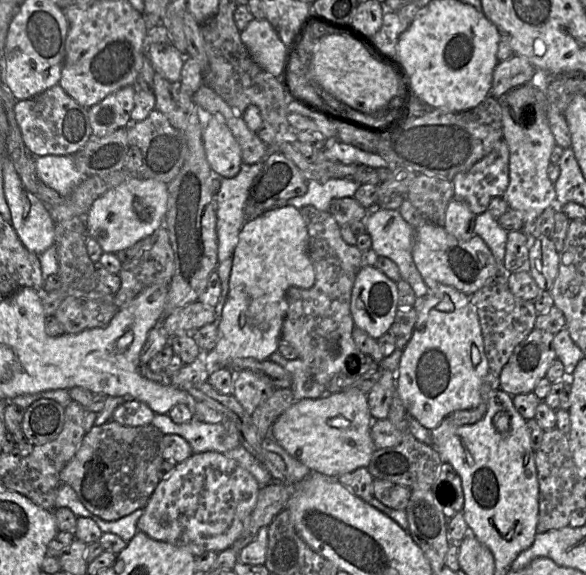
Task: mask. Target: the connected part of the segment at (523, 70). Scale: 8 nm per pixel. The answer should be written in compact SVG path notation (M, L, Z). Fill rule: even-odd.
M516 54L499 61L493 71L490 95L499 99L510 90L529 84L535 72L536 68L526 58Z

